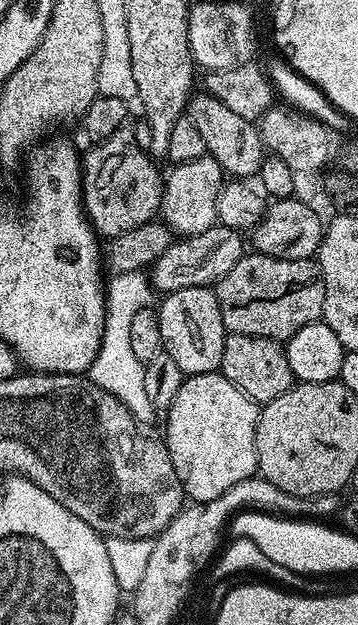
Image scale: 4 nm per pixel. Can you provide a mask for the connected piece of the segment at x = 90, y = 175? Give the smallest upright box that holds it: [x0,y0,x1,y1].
[82,126,164,238]

